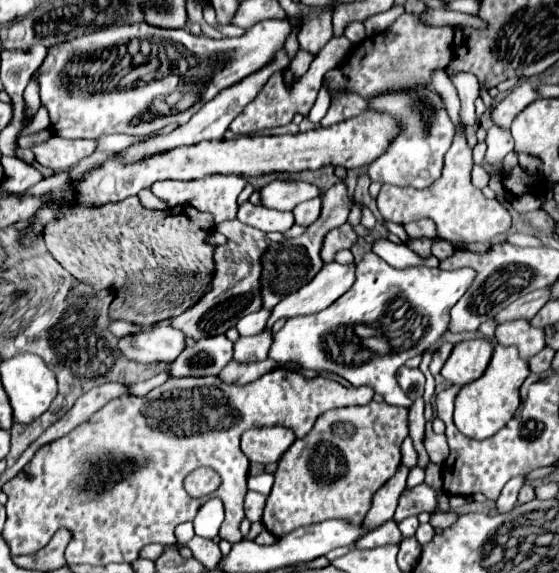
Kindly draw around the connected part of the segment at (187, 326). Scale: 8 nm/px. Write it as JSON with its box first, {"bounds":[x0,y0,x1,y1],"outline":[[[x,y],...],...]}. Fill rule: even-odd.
{"bounds":[170,219,268,339],"outline":[[[238,219],[230,223],[220,223],[218,231],[228,237],[226,245],[216,247],[214,261],[216,261],[216,273],[212,279],[212,291],[206,293],[194,307],[184,311],[178,317],[170,319],[170,325],[174,329],[180,329],[188,339],[202,339],[208,335],[220,335],[226,333],[230,327],[234,327],[244,315],[250,315],[258,309],[262,309],[262,297],[260,297],[260,257],[264,249],[268,247],[266,233],[252,229]]]}

